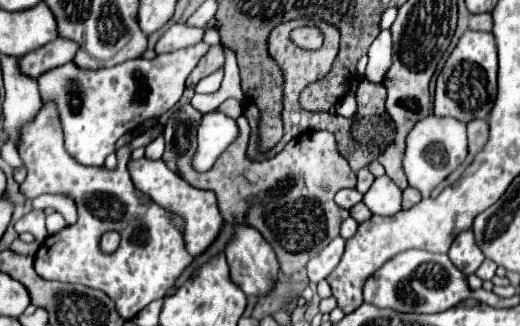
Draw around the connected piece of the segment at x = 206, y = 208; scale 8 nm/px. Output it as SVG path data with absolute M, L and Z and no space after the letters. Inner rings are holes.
M143 157L139 161L129 161L129 173L131 173L133 185L141 193L149 195L163 209L173 211L173 213L177 213L177 215L181 215L185 219L185 247L193 257L203 255L213 245L213 241L219 237L219 233L223 229L223 217L221 217L221 213L217 209L215 193L191 187L177 173L173 173L161 159L151 161L151 159Z

